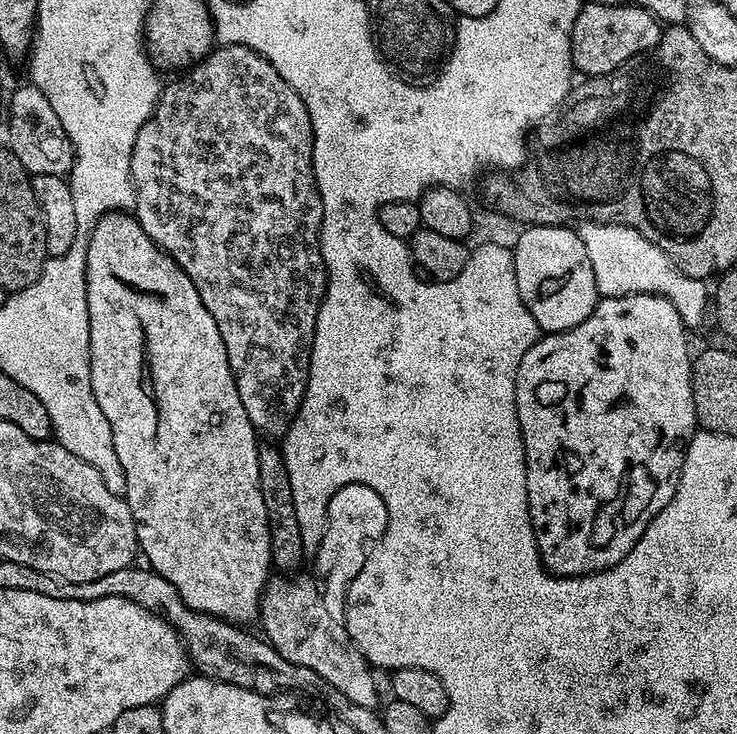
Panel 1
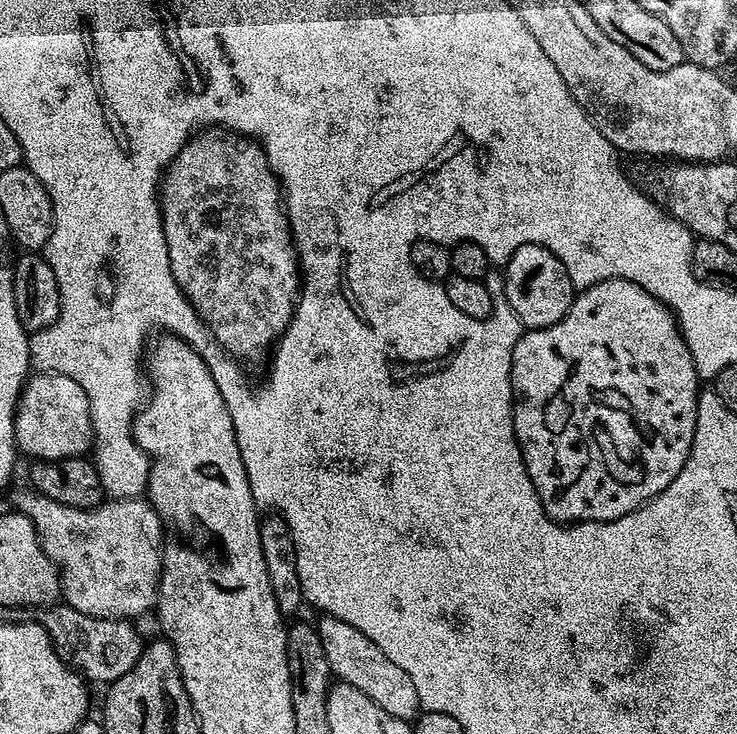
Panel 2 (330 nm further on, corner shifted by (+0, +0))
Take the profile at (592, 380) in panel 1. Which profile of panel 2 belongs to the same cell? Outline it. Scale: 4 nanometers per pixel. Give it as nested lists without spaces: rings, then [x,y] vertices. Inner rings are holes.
[[[603,280],[583,289],[573,299],[570,310],[554,326],[530,328],[521,331],[514,350],[510,353],[510,391],[512,393],[512,421],[516,431],[516,441],[520,443],[520,453],[524,455],[524,465],[534,482],[534,490],[544,507],[544,513],[551,520],[561,524],[573,522],[599,522],[617,520],[641,508],[653,500],[674,478],[678,470],[686,466],[690,446],[694,442],[698,398],[702,395],[702,378],[696,373],[694,358],[686,346],[680,325],[667,304],[652,296],[642,286],[629,280]]]

